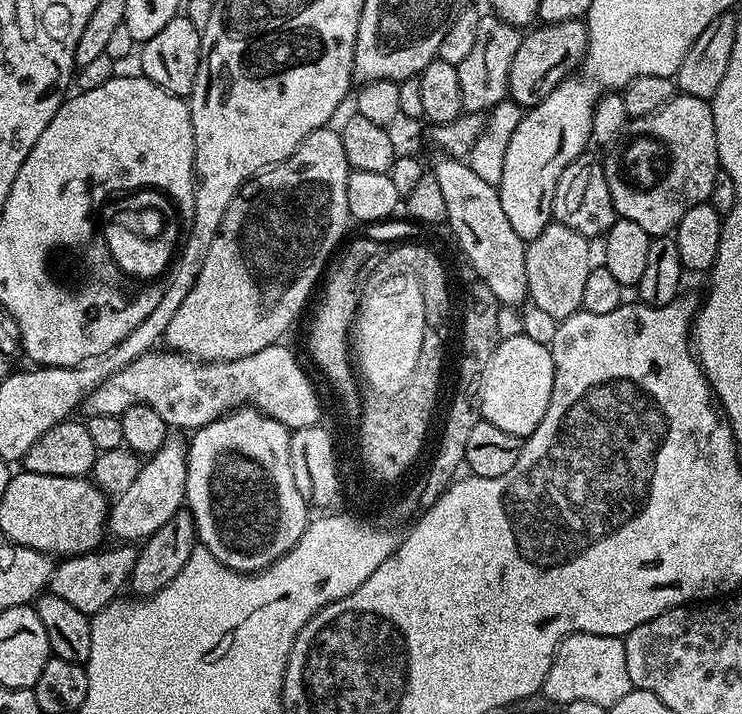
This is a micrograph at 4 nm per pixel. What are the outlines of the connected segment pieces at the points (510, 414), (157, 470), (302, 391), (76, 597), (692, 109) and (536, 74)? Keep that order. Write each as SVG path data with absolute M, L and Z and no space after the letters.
M523 334L505 335L486 366L480 385L480 414L498 430L526 438L542 422L554 390L554 362L549 345Z
M169 438L156 452L141 463L138 478L126 490L126 494L111 501L107 531L117 536L120 542L143 542L153 536L176 512L185 507L186 466L188 446L182 439Z
M283 343L266 346L258 354L237 360L205 362L183 356L175 350L153 350L134 358L130 366L106 378L84 399L85 417L106 414L123 417L135 404L150 406L162 414L169 429L195 430L219 420L226 412L251 406L265 416L282 422L290 430L320 424L320 400L310 377L296 356Z
M120 544L116 547L118 548L102 548L94 553L67 557L57 563L52 572L49 593L64 598L70 605L89 616L99 613L121 593L120 588L127 585L137 562L139 549L135 545Z
M677 94L662 110L635 117L619 144L620 160L616 156L602 160L619 219L638 222L651 237L667 236L682 222L686 210L711 201L714 178L722 169L709 101Z
M583 19L541 23L539 27L533 27L533 32L521 39L510 63L507 95L525 110L541 104L550 90L579 69L584 55L588 53L588 26Z

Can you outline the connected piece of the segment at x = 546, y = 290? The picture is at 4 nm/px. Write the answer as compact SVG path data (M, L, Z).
M550 222L533 240L527 241L526 286L528 300L540 310L550 314L551 318L562 321L584 307L582 294L586 290L586 278L590 278L594 267L589 237Z

